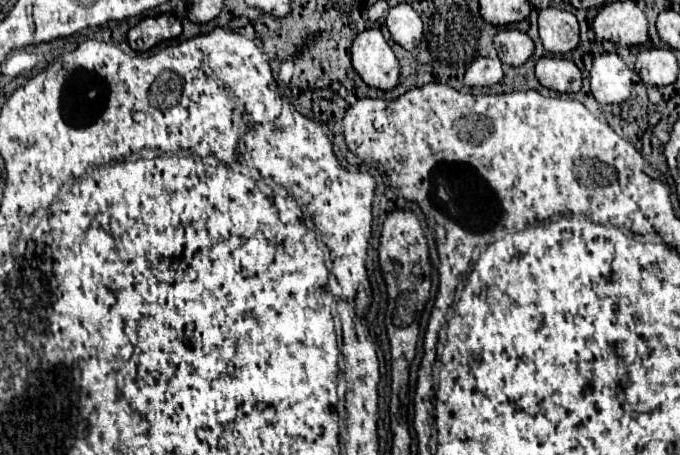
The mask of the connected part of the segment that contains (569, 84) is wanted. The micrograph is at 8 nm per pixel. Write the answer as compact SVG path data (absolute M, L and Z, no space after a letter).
M542 56L536 62L536 78L542 86L560 94L578 92L582 88L582 72L574 62L564 58Z

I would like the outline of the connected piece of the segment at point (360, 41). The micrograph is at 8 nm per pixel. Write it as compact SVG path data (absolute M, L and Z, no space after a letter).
M378 28L358 32L352 40L352 66L362 80L380 90L392 90L400 80L400 64Z

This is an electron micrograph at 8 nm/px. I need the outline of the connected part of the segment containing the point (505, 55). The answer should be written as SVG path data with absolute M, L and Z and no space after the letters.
M500 30L494 36L498 58L508 66L522 66L534 54L534 42L520 30Z

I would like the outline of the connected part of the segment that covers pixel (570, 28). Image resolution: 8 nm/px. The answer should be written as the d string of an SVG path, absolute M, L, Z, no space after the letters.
M558 8L540 10L538 26L540 26L542 44L548 52L566 54L566 52L574 50L580 42L578 20L572 12L558 10Z

